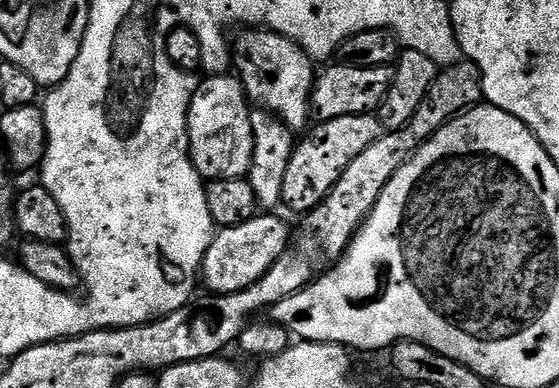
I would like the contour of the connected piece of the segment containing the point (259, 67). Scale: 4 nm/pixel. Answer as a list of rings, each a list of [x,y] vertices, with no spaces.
[[[241,30],[231,44],[231,64],[256,107],[278,116],[295,134],[310,127],[309,95],[313,92],[315,64],[291,38],[268,30]]]

